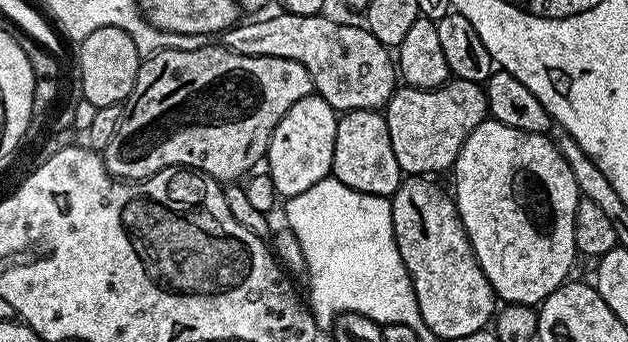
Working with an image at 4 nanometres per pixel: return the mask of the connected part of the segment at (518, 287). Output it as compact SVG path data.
M486 117L471 137L463 141L463 149L459 149L459 157L451 168L452 175L457 212L475 257L493 286L494 296L502 304L540 305L570 278L573 259L578 258L575 209L579 192L575 177L571 177L571 169L559 153L556 142L549 135L523 133L523 129L511 129L511 125Z

